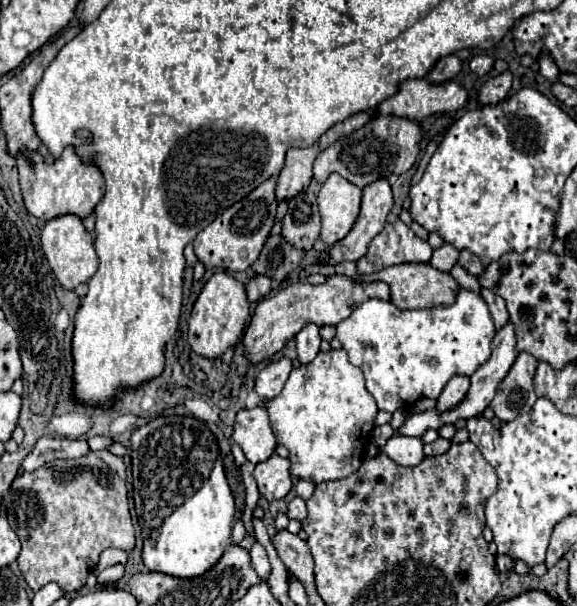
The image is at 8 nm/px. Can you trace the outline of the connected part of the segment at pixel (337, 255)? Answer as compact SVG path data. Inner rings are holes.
M381 177L381 179L365 185L361 213L359 213L353 229L347 233L347 237L337 241L329 249L327 263L335 265L341 261L361 259L367 253L369 241L383 229L391 207L393 207L393 193L391 193L387 177Z

